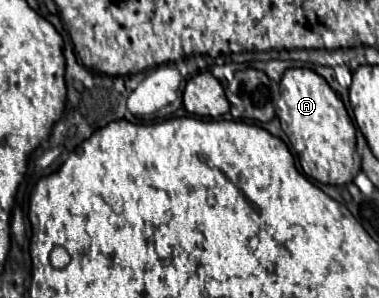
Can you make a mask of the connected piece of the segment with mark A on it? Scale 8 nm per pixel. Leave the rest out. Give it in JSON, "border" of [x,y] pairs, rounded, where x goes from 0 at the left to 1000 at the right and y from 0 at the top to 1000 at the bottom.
{"border":[[[755,232],[739,272],[739,319],[726,336],[726,372],[749,446],[786,513],[802,587],[865,621],[913,621],[950,577],[953,557],[934,544],[939,426],[923,406],[908,346],[855,258],[818,232]]]}

